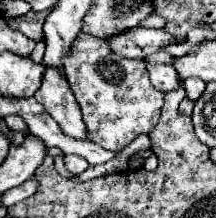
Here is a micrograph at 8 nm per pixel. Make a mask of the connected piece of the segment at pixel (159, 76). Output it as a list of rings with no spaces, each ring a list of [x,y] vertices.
[[[150,64],[146,66],[152,84],[162,90],[162,92],[170,92],[174,90],[174,86],[178,86],[178,74],[176,68],[171,64]]]

